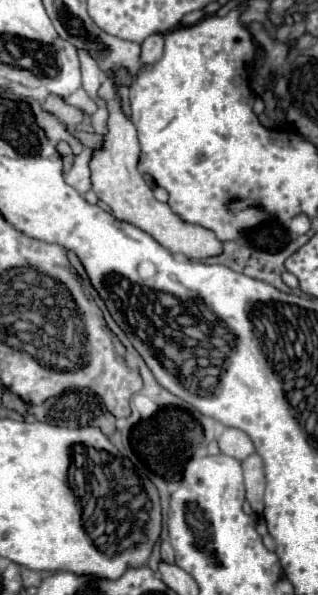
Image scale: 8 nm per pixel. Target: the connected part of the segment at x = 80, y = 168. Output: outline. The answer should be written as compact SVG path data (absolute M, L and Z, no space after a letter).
M85 148L77 158L73 168L69 170L69 174L65 176L65 180L77 190L77 192L87 192L91 188L91 170L89 170L89 162L93 158L93 150Z

